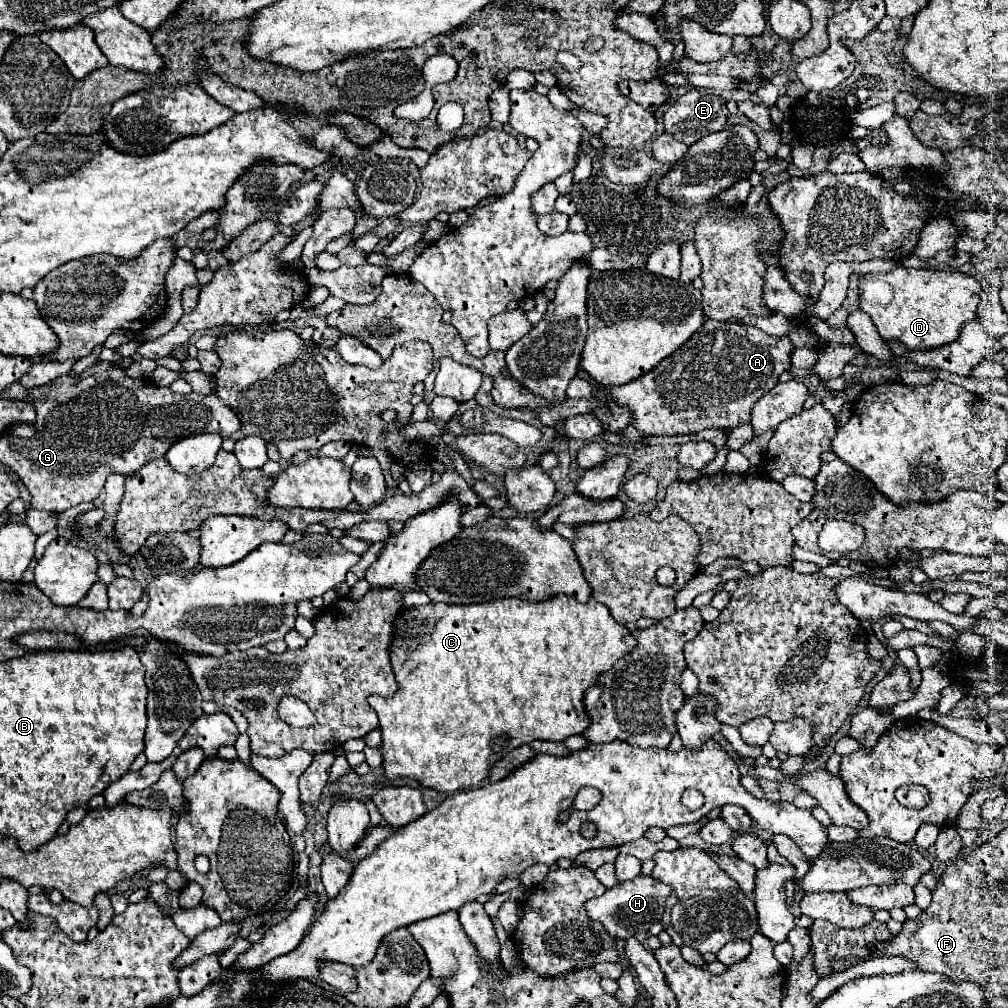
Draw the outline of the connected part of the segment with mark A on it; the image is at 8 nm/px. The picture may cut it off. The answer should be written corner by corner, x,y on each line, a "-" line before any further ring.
705,320
705,324
691,336
679,350
665,358
649,374
625,384
609,388
609,394
625,404
633,412
633,426
641,434
689,434
705,428
735,428
739,424
749,424
749,414
753,404
767,394
779,380
779,376
791,366
793,342
783,336
769,336
759,328
735,324
735,322
717,322

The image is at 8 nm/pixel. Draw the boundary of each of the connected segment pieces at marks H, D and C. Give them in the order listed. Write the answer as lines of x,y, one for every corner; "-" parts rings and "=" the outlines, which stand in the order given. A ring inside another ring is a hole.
637,876
631,882
623,882
617,884
613,888
609,888
603,896
589,900
585,904
589,918
601,922
605,926
605,930
613,936
613,938
629,938
633,934
639,932
649,932
649,928
655,922
661,922
661,916
665,912
665,902
671,896
671,886
651,878
651,876
=
897,266
891,272
865,274
859,280
859,306
871,316
879,336
885,342
897,340
905,344
909,350
931,350
931,348
939,348
949,342
955,342
961,326
975,320
975,310
979,304
979,290
981,290
979,282
961,272
915,270
915,268
=
559,594
533,604
503,598
469,606
429,604
405,610
395,620
391,642
397,692
391,698
369,696
383,736
379,750
385,778
413,778
425,788
453,794
483,784
491,768
523,744
533,740
563,742
573,734
583,734
591,724
583,706
587,688
595,686
599,676
627,656
635,644
627,626
615,622
607,606
595,598
579,604
575,598

